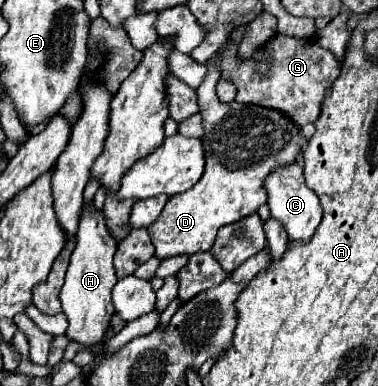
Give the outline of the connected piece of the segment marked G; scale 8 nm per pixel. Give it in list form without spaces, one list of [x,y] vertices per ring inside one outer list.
[[[238,26],[236,32],[232,34],[234,44],[228,46],[222,54],[216,54],[208,62],[208,64],[218,62],[222,66],[222,76],[230,78],[236,84],[236,88],[238,88],[236,102],[256,104],[256,106],[278,110],[286,118],[290,118],[298,128],[314,122],[318,118],[320,102],[324,100],[324,94],[328,92],[330,82],[338,78],[340,62],[336,60],[336,56],[330,50],[324,50],[312,38],[290,38],[290,36],[276,34],[266,44],[266,50],[272,56],[272,72],[270,72],[270,76],[260,76],[260,74],[256,74],[256,70],[252,66],[252,58],[240,60],[236,56],[236,48],[238,48],[238,42],[240,42],[244,30],[246,30],[246,26]]]

